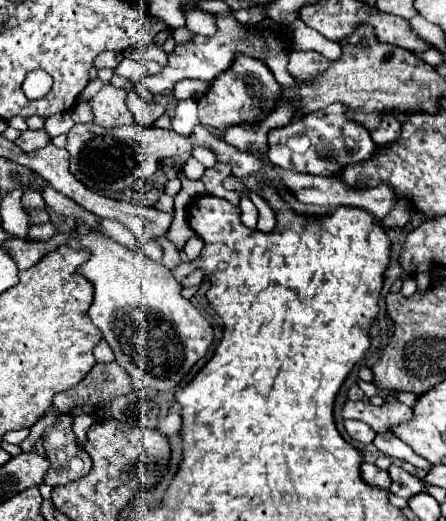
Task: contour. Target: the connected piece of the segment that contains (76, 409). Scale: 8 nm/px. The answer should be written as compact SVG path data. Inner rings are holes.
M96 363L82 383L54 395L54 407L72 417L90 415L108 405L116 395L130 391L134 391L131 380L118 363Z

